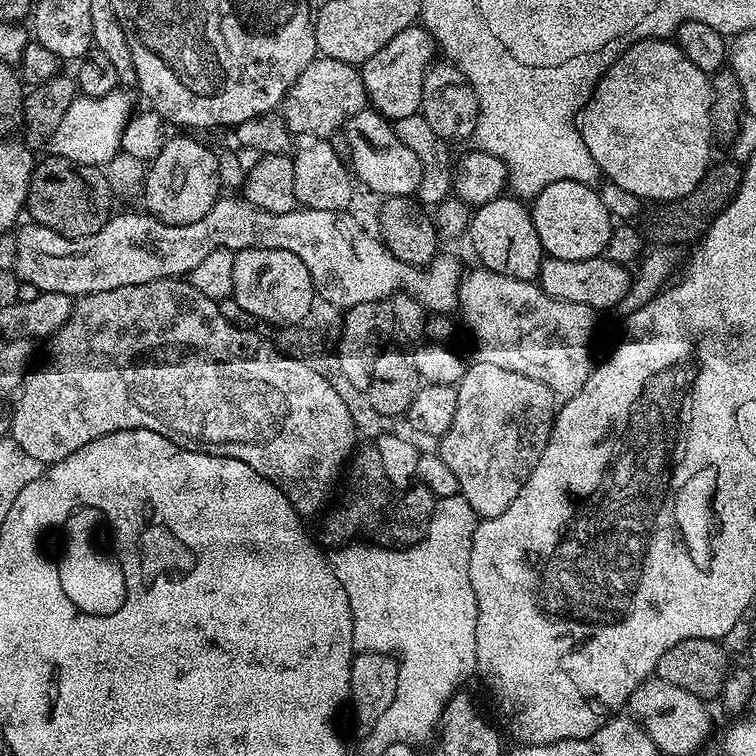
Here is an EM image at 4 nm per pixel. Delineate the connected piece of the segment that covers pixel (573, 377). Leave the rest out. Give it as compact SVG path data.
M476 266L473 272L461 275L458 312L464 315L476 339L479 359L514 370L514 374L526 374L526 378L542 382L560 398L578 394L590 378L594 367L592 331L597 316L590 306L548 296L539 283L531 280L515 280Z

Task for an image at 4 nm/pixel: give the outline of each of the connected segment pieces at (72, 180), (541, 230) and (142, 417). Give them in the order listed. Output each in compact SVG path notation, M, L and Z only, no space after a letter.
M45 155L45 160L35 165L32 181L28 183L26 212L31 223L41 224L71 240L94 234L110 218L114 189L99 167L70 162L61 156Z
M571 180L554 182L535 196L530 211L534 230L538 230L538 238L548 256L567 260L594 258L610 242L614 217L606 210L600 192L593 185Z
M173 278L171 280L152 280L149 284L138 286L122 286L118 290L102 290L92 292L89 296L81 296L72 305L69 320L47 341L48 357L37 372L29 371L22 381L20 401L16 404L16 412L11 413L11 439L16 441L30 458L38 458L45 466L62 462L62 458L70 458L74 450L82 450L90 442L103 436L109 436L122 430L154 430L175 444L199 446L204 450L218 450L219 455L229 456L235 460L246 462L256 468L267 480L272 480L284 491L288 501L301 517L309 518L324 504L336 475L341 475L350 453L358 440L354 422L350 418L348 404L344 401L343 391L333 381L327 380L318 370L310 370L306 362L283 356L277 350L271 339L263 340L256 332L247 332L244 328L235 328L226 317L220 313L221 305L202 294L187 279Z

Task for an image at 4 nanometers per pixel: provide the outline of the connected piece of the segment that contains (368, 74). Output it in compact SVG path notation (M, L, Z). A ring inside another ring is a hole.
M413 26L402 30L402 34L394 34L394 38L390 38L390 42L386 42L386 46L382 46L378 54L374 54L374 58L362 65L368 104L381 116L386 116L393 122L419 113L422 82L434 63L432 55L437 55L437 52L436 39L423 26Z

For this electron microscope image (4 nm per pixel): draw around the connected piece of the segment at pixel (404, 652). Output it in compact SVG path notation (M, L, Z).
M462 495L442 497L437 499L436 509L430 518L428 533L411 548L382 548L371 542L353 542L345 544L333 551L330 563L338 582L342 582L342 590L346 590L346 598L350 598L350 614L352 615L352 642L361 652L386 652L399 659L400 673L398 674L398 688L404 692L416 692L416 696L432 696L432 712L444 715L444 706L457 691L456 683L460 675L468 676L476 672L476 627L478 626L478 606L474 598L474 590L470 586L470 546L474 542L474 530L478 517L470 502Z

